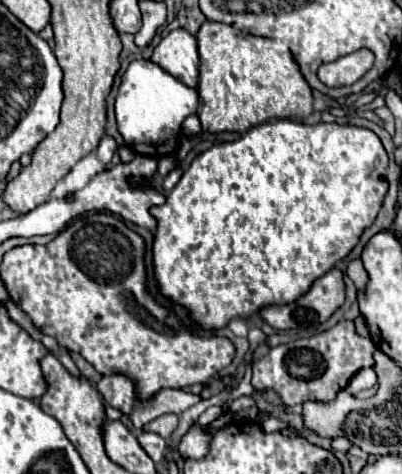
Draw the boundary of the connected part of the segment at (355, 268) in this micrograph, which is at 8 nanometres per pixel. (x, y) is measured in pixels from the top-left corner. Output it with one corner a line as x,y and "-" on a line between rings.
352,259
352,261
348,263
348,267
346,267
346,273
348,273
348,277
354,281
354,285
356,285
358,289
364,289
364,285
366,285
366,281
368,281
368,275
366,275
364,265
362,265
360,259

